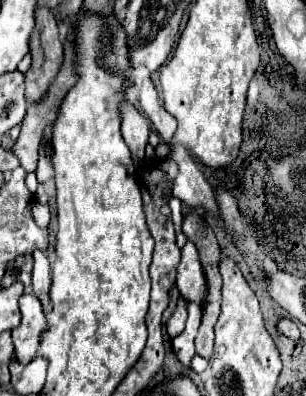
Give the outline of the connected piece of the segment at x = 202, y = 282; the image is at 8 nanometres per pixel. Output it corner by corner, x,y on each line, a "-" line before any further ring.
186,242
182,248
182,260
178,266
178,280
176,286
182,294
182,298
202,304
206,296
206,278
198,260
198,252
192,242

